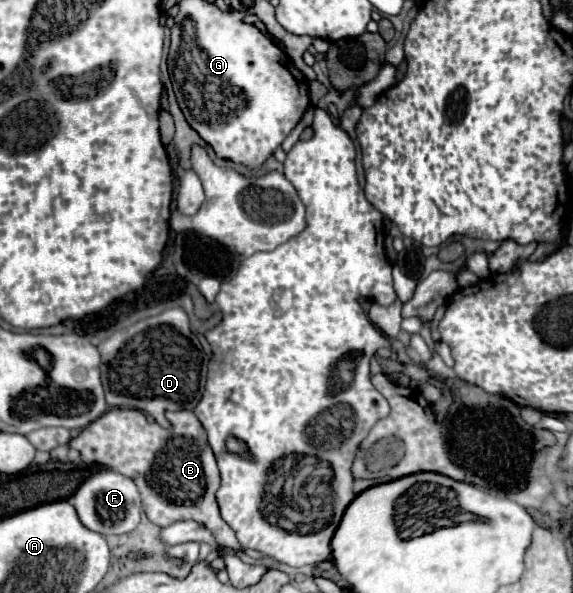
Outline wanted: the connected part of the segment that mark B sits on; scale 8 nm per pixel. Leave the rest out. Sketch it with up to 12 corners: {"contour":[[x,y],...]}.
{"contour":[[112,408],[68,444],[132,478],[156,526],[220,518],[220,474],[194,412],[172,426]]}

